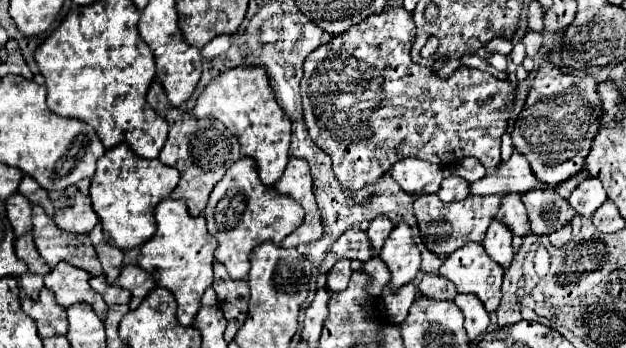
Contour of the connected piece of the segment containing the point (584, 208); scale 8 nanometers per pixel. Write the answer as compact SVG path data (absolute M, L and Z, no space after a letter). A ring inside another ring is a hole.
M589 177L587 181L583 181L571 193L571 197L567 201L569 201L569 205L577 213L581 213L583 217L589 217L589 215L595 213L595 209L599 209L607 201L607 193L605 193L605 189L603 189L603 185L601 185L599 179Z

